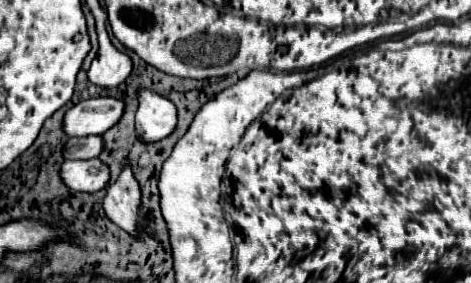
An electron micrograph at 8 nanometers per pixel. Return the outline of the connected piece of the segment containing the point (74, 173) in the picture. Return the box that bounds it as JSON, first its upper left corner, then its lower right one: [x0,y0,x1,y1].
[60,159,108,193]

